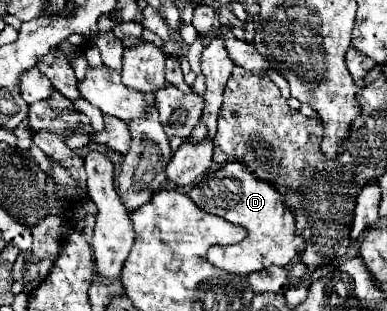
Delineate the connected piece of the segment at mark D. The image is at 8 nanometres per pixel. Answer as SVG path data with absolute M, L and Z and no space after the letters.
M237 161L227 163L217 171L209 171L207 179L195 183L195 187L189 191L189 197L203 211L219 215L229 223L237 223L249 231L249 237L245 237L245 241L237 245L209 249L207 259L217 269L247 275L269 265L287 267L305 249L305 239L301 235L295 235L295 217L283 203L283 193L273 189L273 185L269 185L267 181L255 177L255 173L239 165Z

